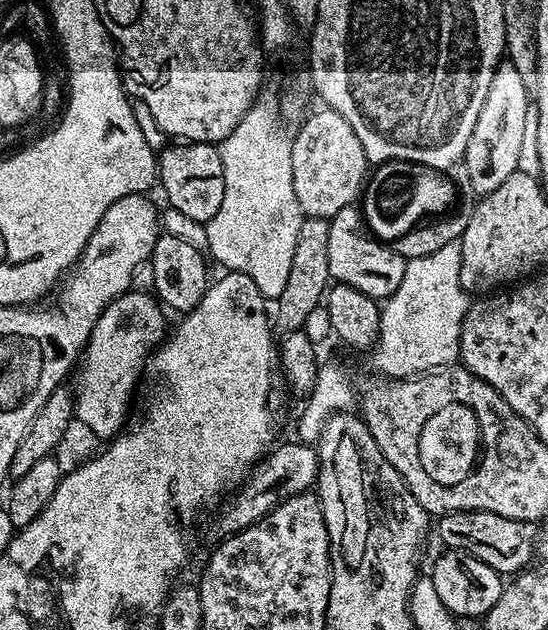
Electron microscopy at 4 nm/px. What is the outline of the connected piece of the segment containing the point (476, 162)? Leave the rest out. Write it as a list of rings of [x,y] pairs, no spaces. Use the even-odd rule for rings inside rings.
[[[508,61],[498,63],[491,77],[491,89],[487,89],[487,101],[483,101],[483,109],[479,109],[479,121],[475,121],[475,129],[471,129],[471,137],[467,141],[467,149],[463,156],[465,175],[469,178],[469,187],[474,196],[495,193],[511,173],[521,166],[521,150],[525,147],[525,118],[531,115],[531,91],[527,88],[527,80]]]

